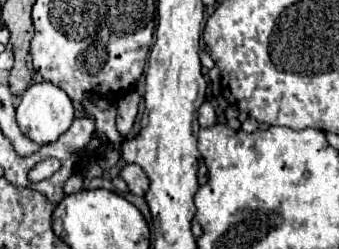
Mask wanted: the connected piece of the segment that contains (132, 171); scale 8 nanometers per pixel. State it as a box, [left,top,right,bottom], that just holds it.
[120,163,148,197]

